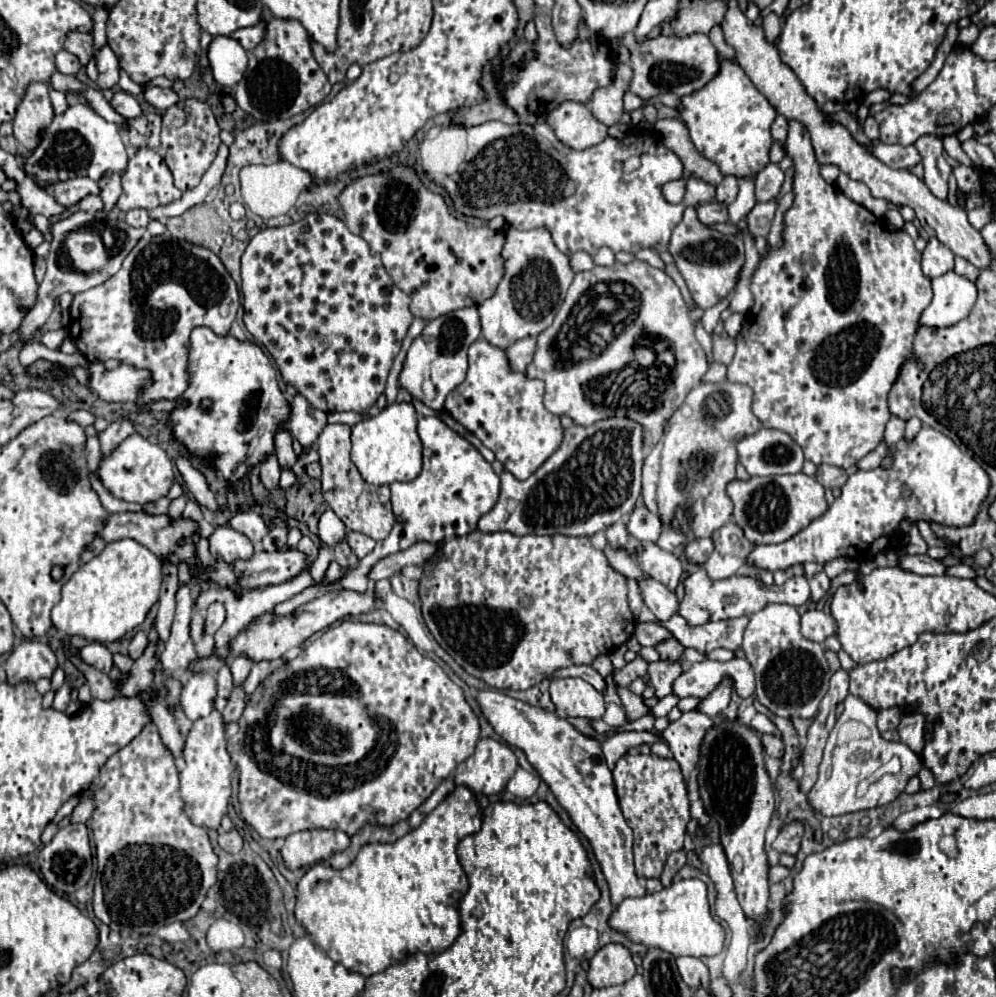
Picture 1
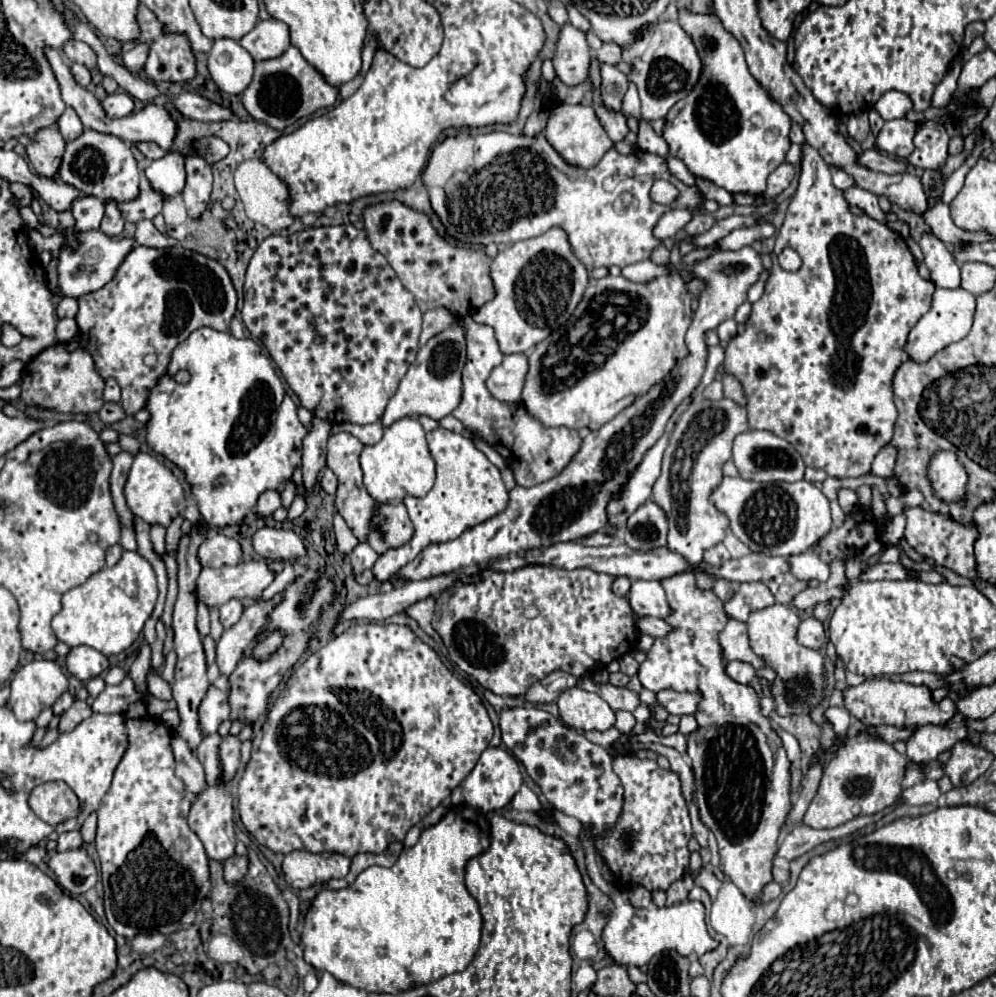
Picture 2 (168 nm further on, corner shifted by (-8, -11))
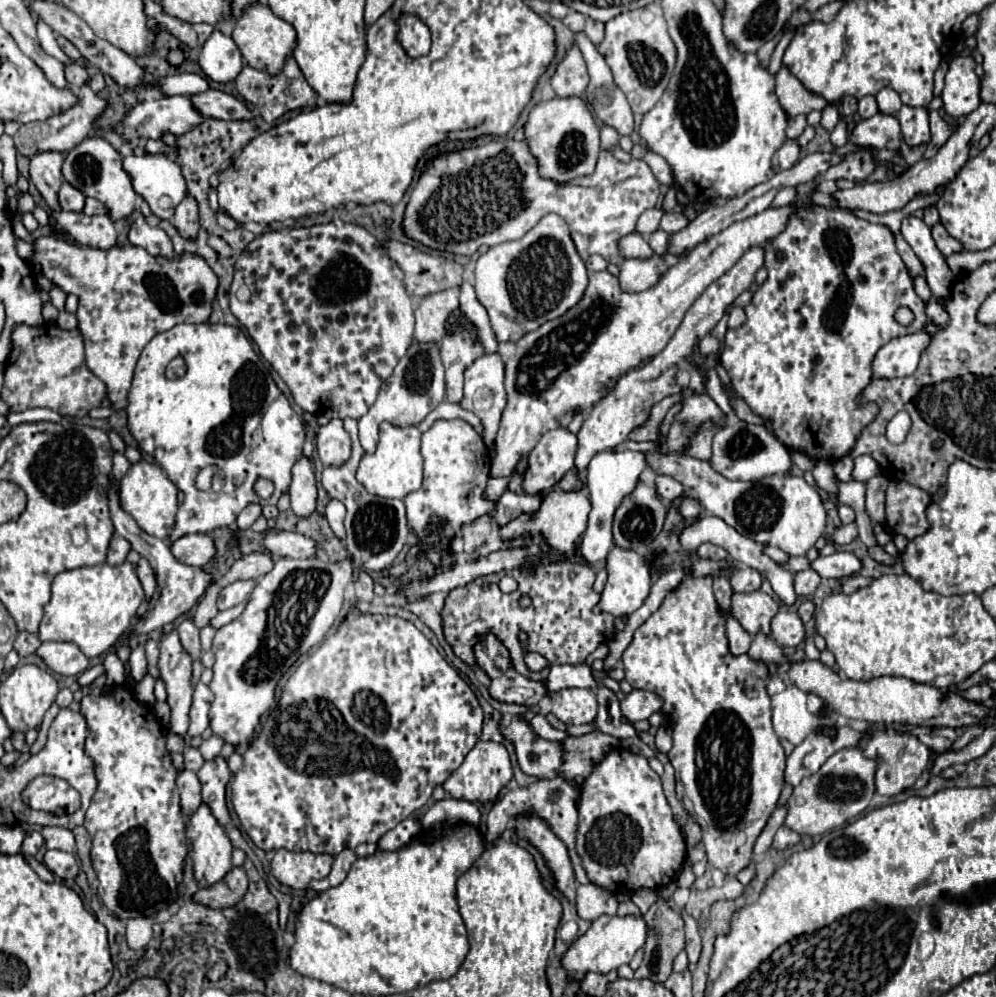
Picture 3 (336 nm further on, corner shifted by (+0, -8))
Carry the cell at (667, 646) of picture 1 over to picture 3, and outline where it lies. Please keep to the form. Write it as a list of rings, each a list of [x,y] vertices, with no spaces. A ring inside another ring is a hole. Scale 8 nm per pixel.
[[[705,576],[705,578],[683,578],[683,582],[673,592],[669,592],[669,596],[663,600],[663,604],[659,606],[659,610],[655,614],[651,614],[649,620],[643,622],[635,630],[633,642],[623,652],[623,664],[625,664],[625,680],[633,688],[641,688],[641,690],[655,692],[655,694],[659,694],[665,700],[663,714],[669,718],[671,724],[675,724],[673,726],[673,748],[669,750],[667,756],[669,756],[669,762],[675,768],[677,796],[681,798],[681,802],[683,802],[685,810],[689,812],[689,816],[701,826],[703,846],[705,846],[709,864],[715,866],[715,868],[719,868],[727,876],[737,876],[741,870],[745,870],[753,862],[753,846],[755,846],[755,840],[759,838],[759,834],[763,832],[763,828],[765,828],[765,824],[769,820],[769,816],[777,808],[781,790],[785,786],[785,778],[783,776],[785,776],[785,760],[787,758],[785,758],[785,752],[783,752],[783,748],[779,744],[779,738],[777,738],[777,734],[773,732],[773,726],[771,726],[771,702],[769,702],[769,694],[765,690],[765,684],[769,680],[767,666],[765,666],[765,662],[751,660],[747,654],[737,656],[737,658],[729,654],[727,636],[725,636],[725,618],[723,618],[717,602],[715,602],[711,584],[713,584],[713,578],[709,578],[709,576]]]

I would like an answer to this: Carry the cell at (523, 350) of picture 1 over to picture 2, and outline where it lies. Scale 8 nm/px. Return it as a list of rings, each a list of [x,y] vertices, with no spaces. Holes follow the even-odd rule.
[[[523,353],[505,355],[501,365],[495,367],[487,377],[487,389],[495,399],[503,403],[519,403],[525,375],[527,375],[527,357]]]

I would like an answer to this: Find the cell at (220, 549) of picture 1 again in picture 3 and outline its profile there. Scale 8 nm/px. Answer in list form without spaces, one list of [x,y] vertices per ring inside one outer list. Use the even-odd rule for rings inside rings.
[[[187,534],[171,544],[173,556],[189,566],[205,566],[215,556],[215,540],[209,534]]]

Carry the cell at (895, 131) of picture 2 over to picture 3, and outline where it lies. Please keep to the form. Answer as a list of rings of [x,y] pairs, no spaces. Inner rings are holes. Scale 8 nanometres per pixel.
[[[875,114],[869,120],[857,122],[849,138],[853,144],[871,146],[871,148],[887,148],[897,152],[899,150],[899,120],[895,116]]]

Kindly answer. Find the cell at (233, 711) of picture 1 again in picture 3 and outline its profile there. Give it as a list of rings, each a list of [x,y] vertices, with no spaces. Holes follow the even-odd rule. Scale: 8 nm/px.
[[[215,756],[213,760],[207,760],[203,768],[197,772],[199,782],[203,784],[203,802],[211,804],[211,810],[215,812],[215,818],[221,826],[229,822],[229,812],[225,806],[225,786],[231,778],[231,770],[227,766],[227,760],[223,756]]]

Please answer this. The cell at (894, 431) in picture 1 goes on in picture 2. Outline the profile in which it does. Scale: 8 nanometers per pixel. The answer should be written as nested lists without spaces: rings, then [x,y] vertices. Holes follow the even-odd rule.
[[[883,447],[873,465],[871,465],[871,473],[883,479],[889,479],[893,475],[893,465],[895,465],[895,457],[897,457],[897,449],[895,447]]]

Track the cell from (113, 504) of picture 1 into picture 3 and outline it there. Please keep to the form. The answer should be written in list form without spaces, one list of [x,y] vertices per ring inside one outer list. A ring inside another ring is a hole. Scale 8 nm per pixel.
[[[137,646],[133,652],[131,652],[131,658],[129,658],[129,668],[131,668],[131,676],[139,682],[143,678],[143,674],[147,672],[147,660],[145,660],[145,648],[143,646]]]

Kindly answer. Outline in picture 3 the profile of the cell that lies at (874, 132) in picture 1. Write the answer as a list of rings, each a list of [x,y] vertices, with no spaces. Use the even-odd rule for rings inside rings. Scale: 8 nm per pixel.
[[[865,96],[865,98],[861,98],[861,100],[859,100],[859,108],[857,108],[857,112],[859,112],[859,116],[861,116],[863,120],[875,116],[875,114],[879,112],[879,110],[877,110],[877,102],[875,102],[875,98],[873,98],[873,96]]]

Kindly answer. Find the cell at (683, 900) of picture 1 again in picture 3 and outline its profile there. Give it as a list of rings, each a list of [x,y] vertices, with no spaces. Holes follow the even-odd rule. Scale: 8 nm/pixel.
[[[601,916],[593,920],[589,930],[571,944],[561,964],[565,970],[575,972],[577,980],[581,980],[587,972],[607,974],[623,964],[629,964],[633,954],[639,948],[643,948],[643,944],[647,942],[647,934],[649,934],[649,926],[643,920],[643,916]]]

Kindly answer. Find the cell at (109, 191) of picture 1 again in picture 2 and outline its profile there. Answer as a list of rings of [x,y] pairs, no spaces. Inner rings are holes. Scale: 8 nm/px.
[[[107,201],[105,203],[105,215],[103,215],[103,223],[99,225],[99,231],[103,231],[105,235],[119,235],[123,231],[123,217],[117,209],[115,201]]]

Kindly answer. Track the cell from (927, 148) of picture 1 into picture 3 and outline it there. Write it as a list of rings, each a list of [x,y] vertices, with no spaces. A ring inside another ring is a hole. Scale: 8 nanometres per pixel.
[[[903,106],[897,114],[901,122],[903,140],[909,146],[921,146],[931,140],[929,134],[929,112],[925,108],[907,108]]]

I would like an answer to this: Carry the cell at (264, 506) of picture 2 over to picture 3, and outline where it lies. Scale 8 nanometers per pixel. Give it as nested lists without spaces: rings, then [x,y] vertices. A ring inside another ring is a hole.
[[[249,504],[237,518],[239,528],[251,528],[251,524],[261,516],[261,506],[259,504]]]

